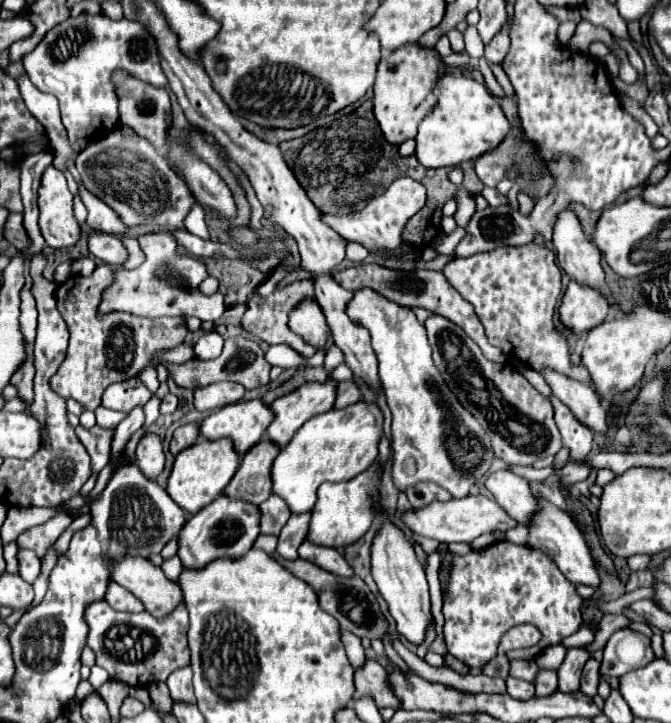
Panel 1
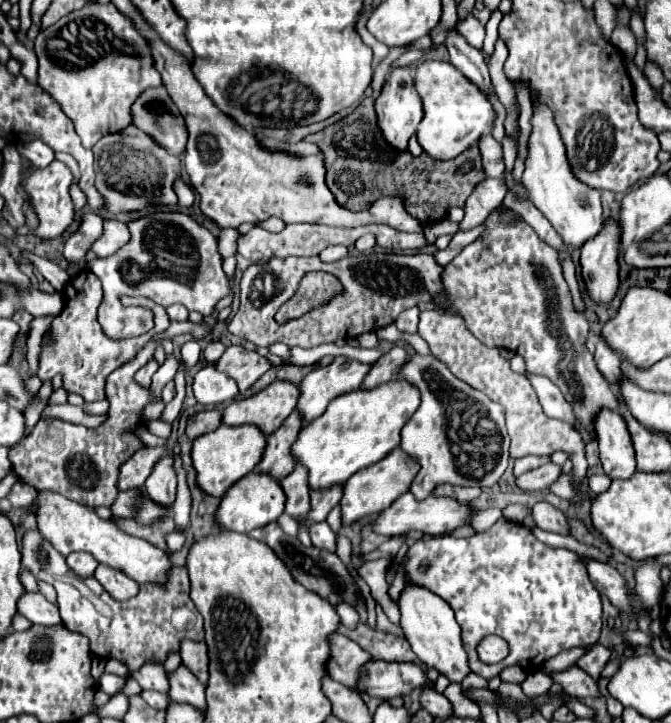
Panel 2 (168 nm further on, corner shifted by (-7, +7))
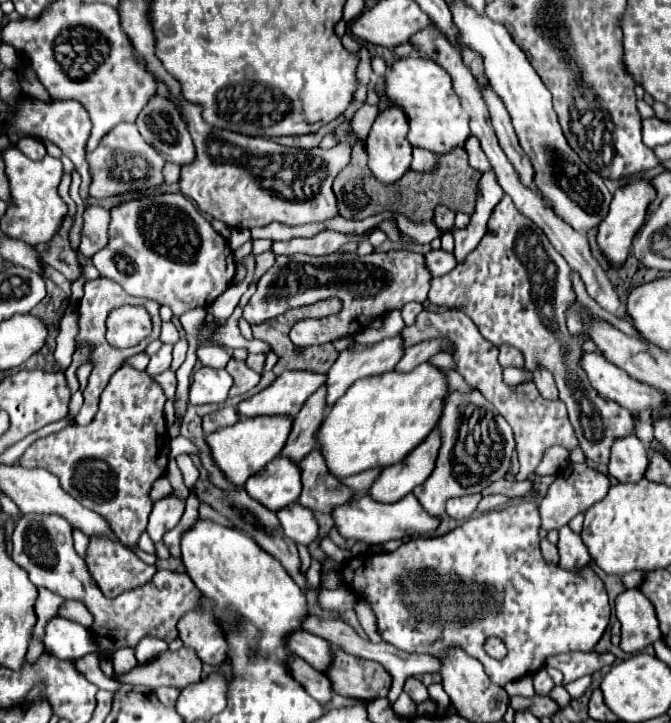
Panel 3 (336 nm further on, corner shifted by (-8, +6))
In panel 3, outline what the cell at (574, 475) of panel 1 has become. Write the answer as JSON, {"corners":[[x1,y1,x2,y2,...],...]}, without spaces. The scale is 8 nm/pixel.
{"corners":[[500,479,494,481,492,485,488,485,486,489,482,489,482,497,486,495,494,495,494,493,502,493,506,497,522,497,528,489,532,489,532,481,508,481,508,479]]}

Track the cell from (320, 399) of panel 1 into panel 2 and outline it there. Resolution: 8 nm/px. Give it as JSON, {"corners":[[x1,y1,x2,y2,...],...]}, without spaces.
{"corners":[[343,356,335,358,325,368,311,370,299,384,297,412,301,414,303,422,311,422,321,416,333,398,357,390,367,370,369,364]]}

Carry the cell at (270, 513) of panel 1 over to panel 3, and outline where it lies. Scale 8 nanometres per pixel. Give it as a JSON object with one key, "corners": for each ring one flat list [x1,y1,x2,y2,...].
{"corners":[[320,449,310,451,300,461,300,469,304,489,298,501,308,509,330,513,330,507,348,503,352,499,352,489,348,489,328,471]]}

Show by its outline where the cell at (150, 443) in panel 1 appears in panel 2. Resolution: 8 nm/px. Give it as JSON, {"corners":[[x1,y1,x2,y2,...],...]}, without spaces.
{"corners":[[169,452,165,454,155,466,153,472,149,474,147,482,145,482,145,490,147,494,157,500,159,504,171,506,175,502,175,488,177,488,177,472,173,468,173,460,175,454]]}

